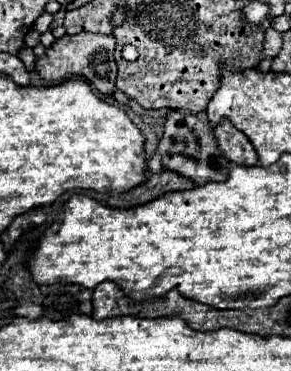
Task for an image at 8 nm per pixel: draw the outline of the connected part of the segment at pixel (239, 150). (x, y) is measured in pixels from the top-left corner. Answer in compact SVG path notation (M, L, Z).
M223 119L215 129L215 139L219 141L219 149L223 149L223 155L235 163L235 165L257 165L257 153L253 145L247 141L247 137L235 129L229 119Z

